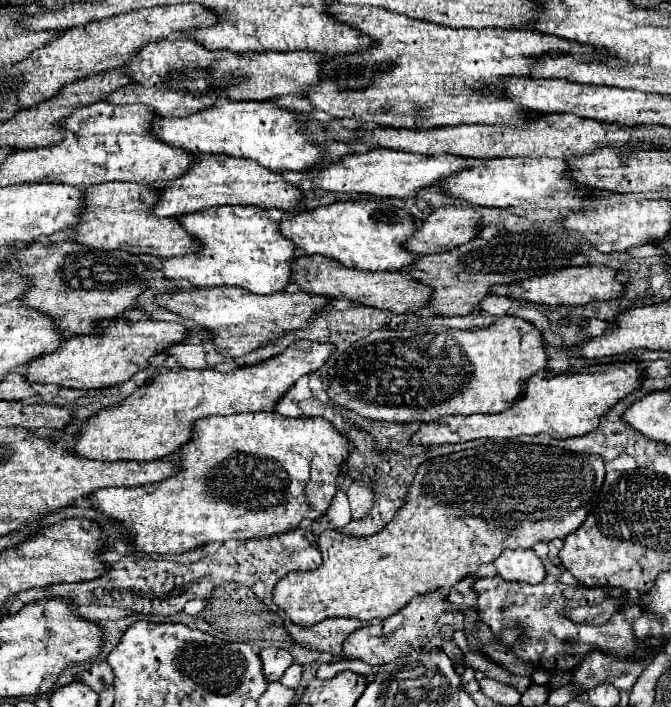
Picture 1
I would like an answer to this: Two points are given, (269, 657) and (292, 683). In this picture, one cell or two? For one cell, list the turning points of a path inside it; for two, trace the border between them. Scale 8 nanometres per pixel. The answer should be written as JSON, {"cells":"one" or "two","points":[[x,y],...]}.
{"cells":"two","points":[[279,682],[279,680],[282,678],[282,675],[284,674],[284,671],[286,671],[286,669],[288,669],[290,665],[293,665],[293,663]]}

